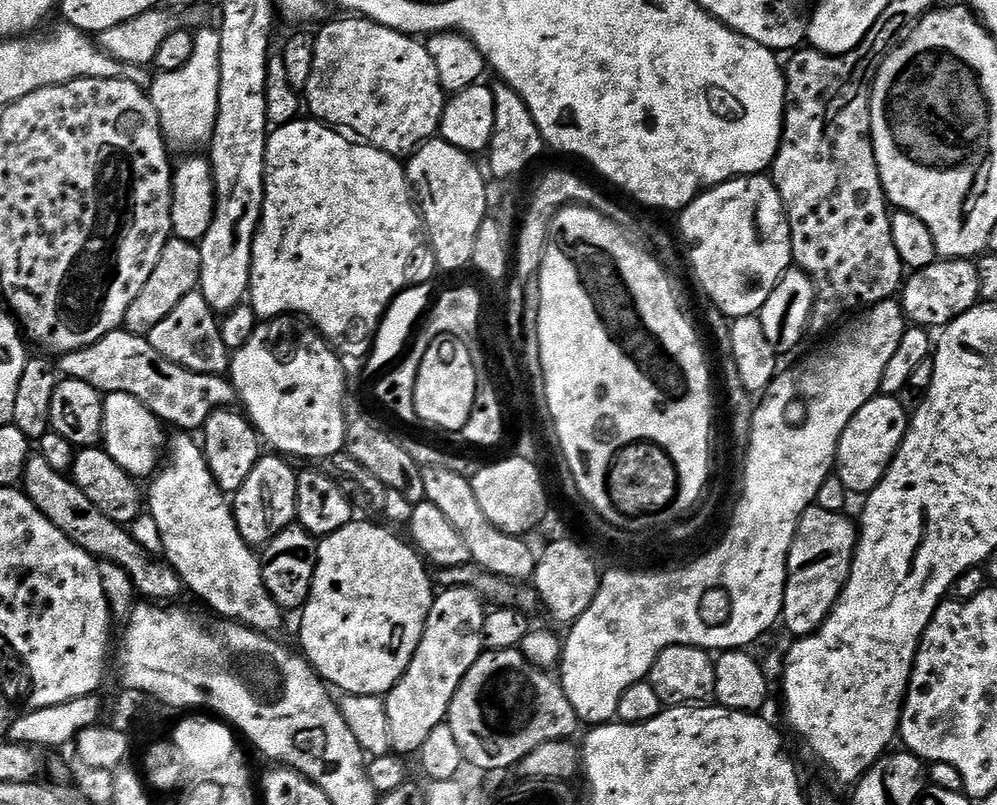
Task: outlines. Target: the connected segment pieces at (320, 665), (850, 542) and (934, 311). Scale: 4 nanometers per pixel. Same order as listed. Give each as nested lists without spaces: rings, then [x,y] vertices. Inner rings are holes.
[[[353,522],[323,537],[312,589],[299,613],[299,651],[325,684],[341,688],[339,691],[349,696],[384,696],[400,681],[414,650],[418,650],[418,642],[422,642],[434,599],[434,580],[420,553],[407,539],[399,540],[387,532],[392,530],[384,528]]]
[[[818,507],[805,510],[788,555],[788,577],[784,591],[783,627],[788,627],[793,637],[808,636],[821,628],[824,619],[846,586],[856,553],[858,528],[847,520],[844,512],[831,512]]]
[[[937,258],[930,266],[915,269],[905,279],[898,299],[904,307],[905,317],[913,325],[929,330],[943,329],[966,314],[966,310],[981,303],[978,270],[972,260]]]

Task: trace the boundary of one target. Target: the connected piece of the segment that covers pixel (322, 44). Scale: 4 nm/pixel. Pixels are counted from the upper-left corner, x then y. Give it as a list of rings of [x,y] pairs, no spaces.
[[[344,19],[348,20],[332,20],[321,32],[315,33],[314,70],[310,70],[310,82],[306,82],[302,90],[307,111],[309,108],[312,111],[309,113],[320,123],[347,130],[373,148],[397,158],[407,158],[440,131],[446,93],[438,82],[434,58],[430,58],[427,47],[419,39],[403,32],[395,32],[373,20]]]

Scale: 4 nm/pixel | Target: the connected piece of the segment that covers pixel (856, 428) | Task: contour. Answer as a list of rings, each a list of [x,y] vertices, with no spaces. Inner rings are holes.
[[[878,394],[854,418],[850,418],[850,426],[842,434],[836,451],[835,476],[848,488],[849,493],[867,494],[872,492],[882,482],[892,459],[900,449],[910,423],[909,413],[904,411],[899,399],[894,396]]]

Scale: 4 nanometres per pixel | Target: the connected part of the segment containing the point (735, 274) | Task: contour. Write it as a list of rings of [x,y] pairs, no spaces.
[[[767,175],[738,176],[735,180],[719,184],[717,188],[701,192],[683,208],[678,219],[685,242],[692,244],[692,272],[701,290],[727,318],[737,320],[757,315],[766,298],[770,298],[774,286],[778,286],[789,268],[793,267],[790,222],[784,213],[782,198]]]

